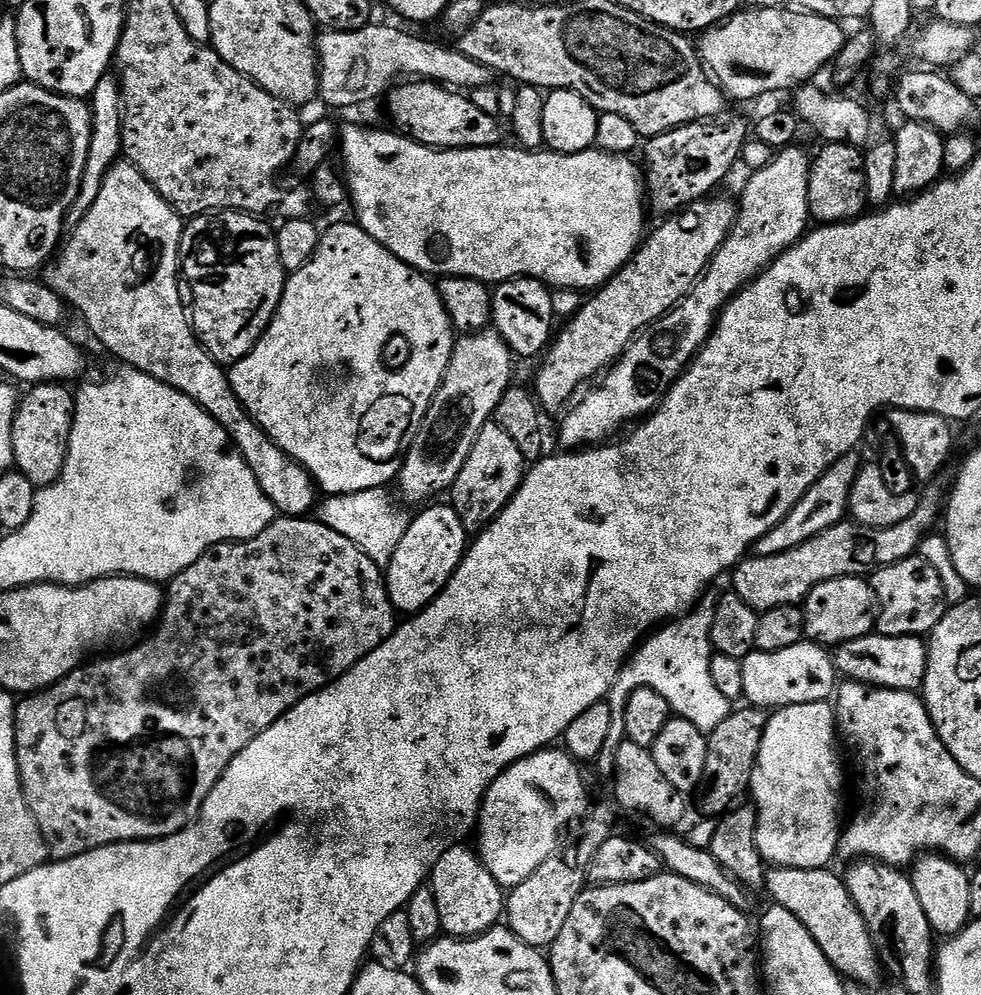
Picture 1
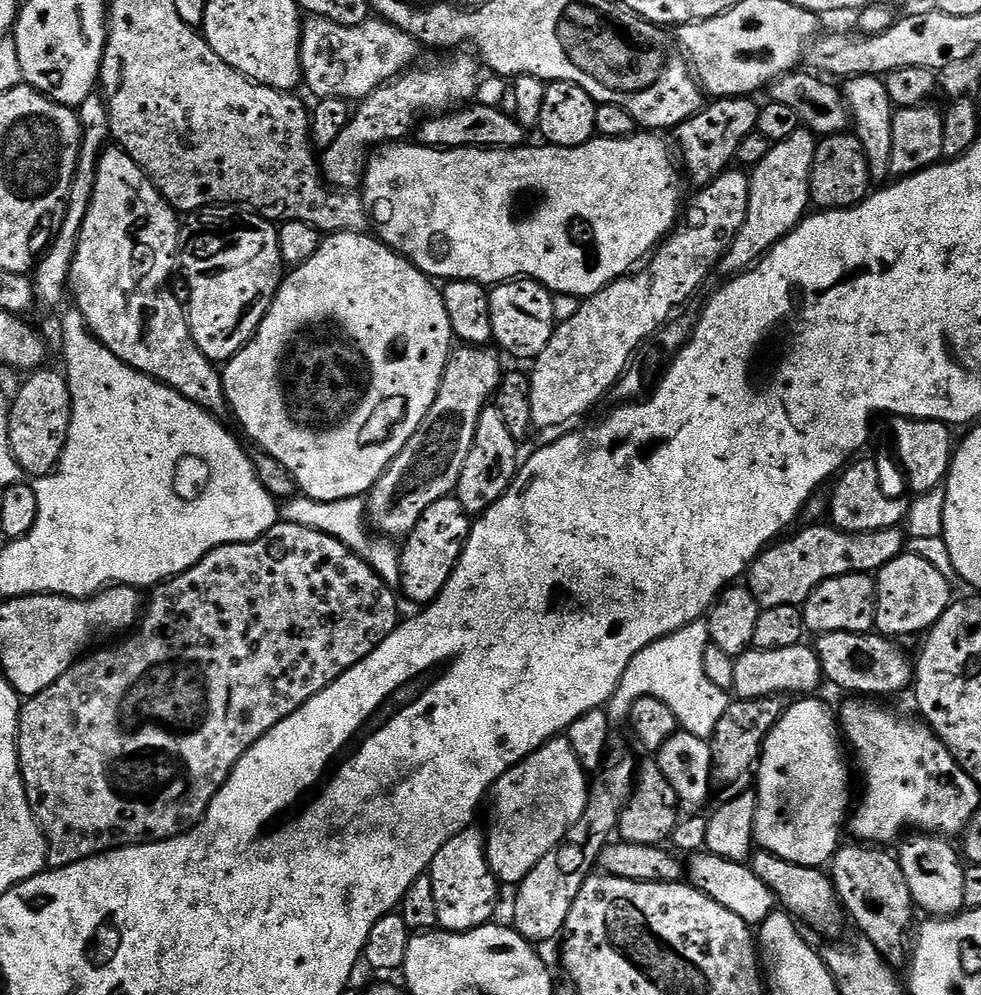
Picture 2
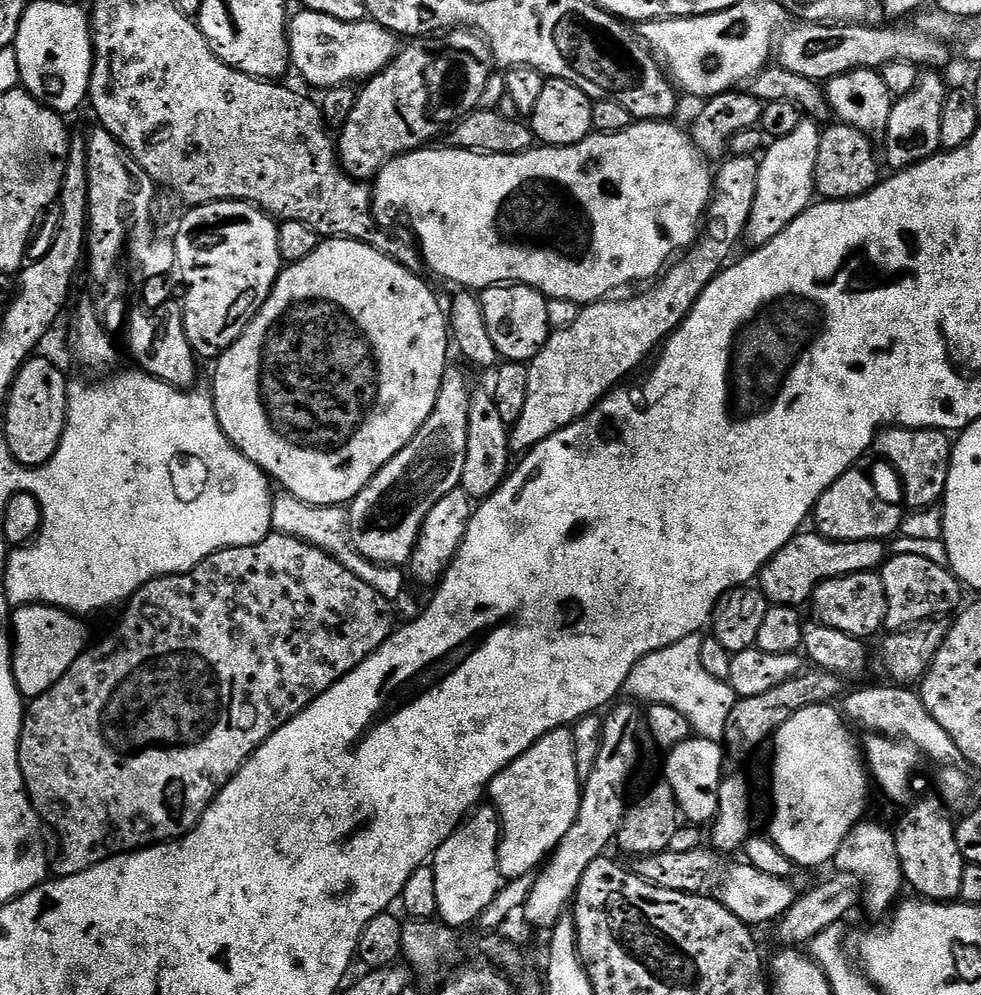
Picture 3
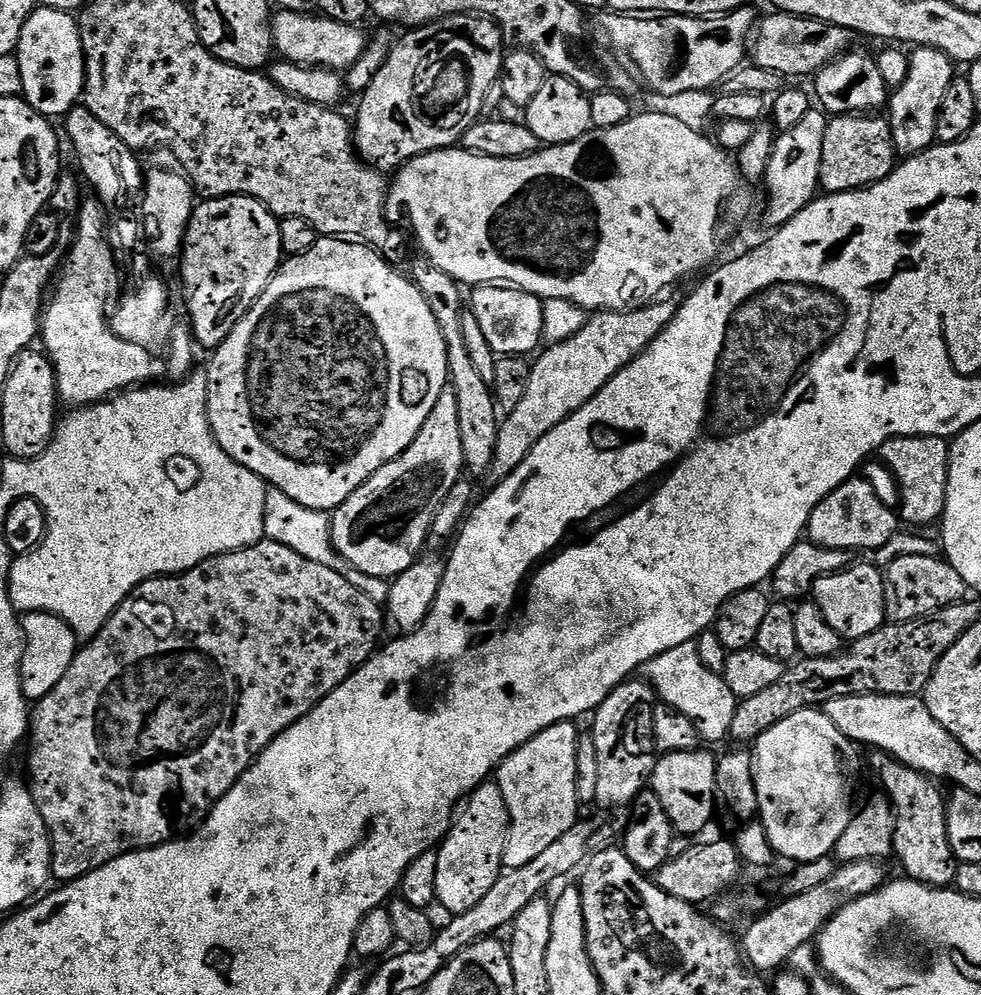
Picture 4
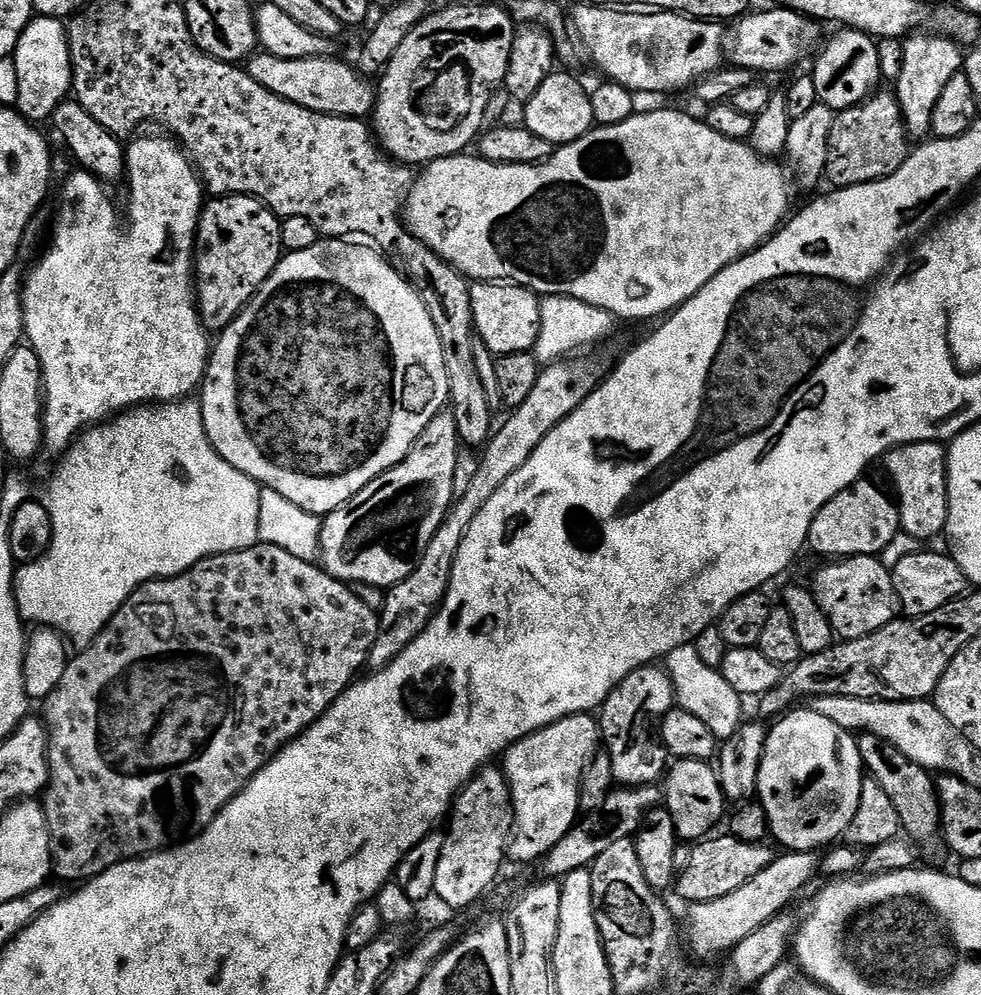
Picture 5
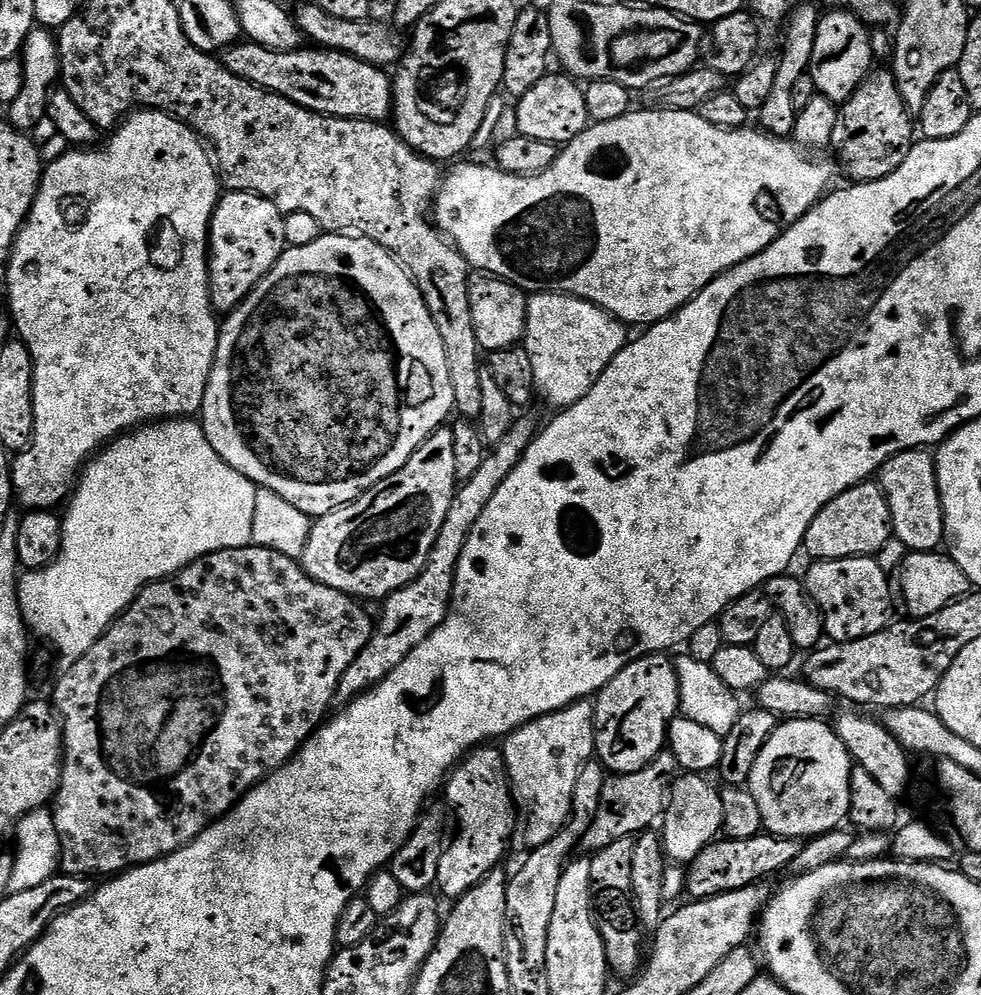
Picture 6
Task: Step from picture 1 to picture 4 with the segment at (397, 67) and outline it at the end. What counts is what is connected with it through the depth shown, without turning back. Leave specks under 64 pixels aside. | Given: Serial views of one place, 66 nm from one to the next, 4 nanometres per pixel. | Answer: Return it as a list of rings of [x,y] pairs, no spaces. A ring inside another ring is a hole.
[[[277,11],[272,18],[272,42],[290,64],[301,64],[304,68],[327,68],[329,72],[344,74],[362,57],[369,37],[360,33],[355,24],[334,22],[319,14]]]

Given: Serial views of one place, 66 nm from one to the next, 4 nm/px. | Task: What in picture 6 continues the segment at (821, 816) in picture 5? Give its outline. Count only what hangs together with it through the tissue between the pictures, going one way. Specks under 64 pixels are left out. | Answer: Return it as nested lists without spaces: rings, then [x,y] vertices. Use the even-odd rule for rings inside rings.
[[[823,719],[819,720],[794,720],[791,721],[792,728],[784,728],[778,726],[769,736],[768,740],[762,746],[762,750],[758,754],[758,758],[752,767],[752,779],[750,781],[750,791],[754,802],[758,802],[758,810],[762,817],[762,824],[771,835],[786,836],[789,840],[803,841],[805,838],[813,836],[824,836],[828,832],[832,832],[835,828],[841,827],[845,821],[849,819],[852,810],[852,773],[854,771],[854,761],[852,755],[848,752],[848,747],[838,738],[835,727],[831,723],[825,722]]]

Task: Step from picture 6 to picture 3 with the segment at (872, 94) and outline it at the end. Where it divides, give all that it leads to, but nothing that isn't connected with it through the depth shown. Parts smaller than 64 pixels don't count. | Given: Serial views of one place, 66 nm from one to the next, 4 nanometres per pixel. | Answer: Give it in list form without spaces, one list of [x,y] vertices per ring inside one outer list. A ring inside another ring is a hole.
[[[832,122],[827,127],[821,131],[818,142],[816,192],[822,194],[824,200],[853,200],[856,196],[865,196],[882,180],[882,160],[877,145],[876,148],[872,145],[873,137],[849,124]]]

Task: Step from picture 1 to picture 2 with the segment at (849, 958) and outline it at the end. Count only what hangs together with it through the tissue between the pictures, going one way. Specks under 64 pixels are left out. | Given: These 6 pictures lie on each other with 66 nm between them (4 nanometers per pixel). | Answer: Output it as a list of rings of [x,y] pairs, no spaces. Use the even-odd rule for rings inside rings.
[[[763,850],[753,855],[750,867],[754,870],[754,874],[758,874],[758,878],[762,878],[762,882],[766,882],[766,886],[770,886],[770,890],[777,896],[779,903],[793,917],[813,924],[818,931],[832,932],[843,920],[846,920],[840,897],[836,895],[836,887],[832,884],[832,877],[827,871],[798,866],[794,862],[786,862],[774,853]]]

